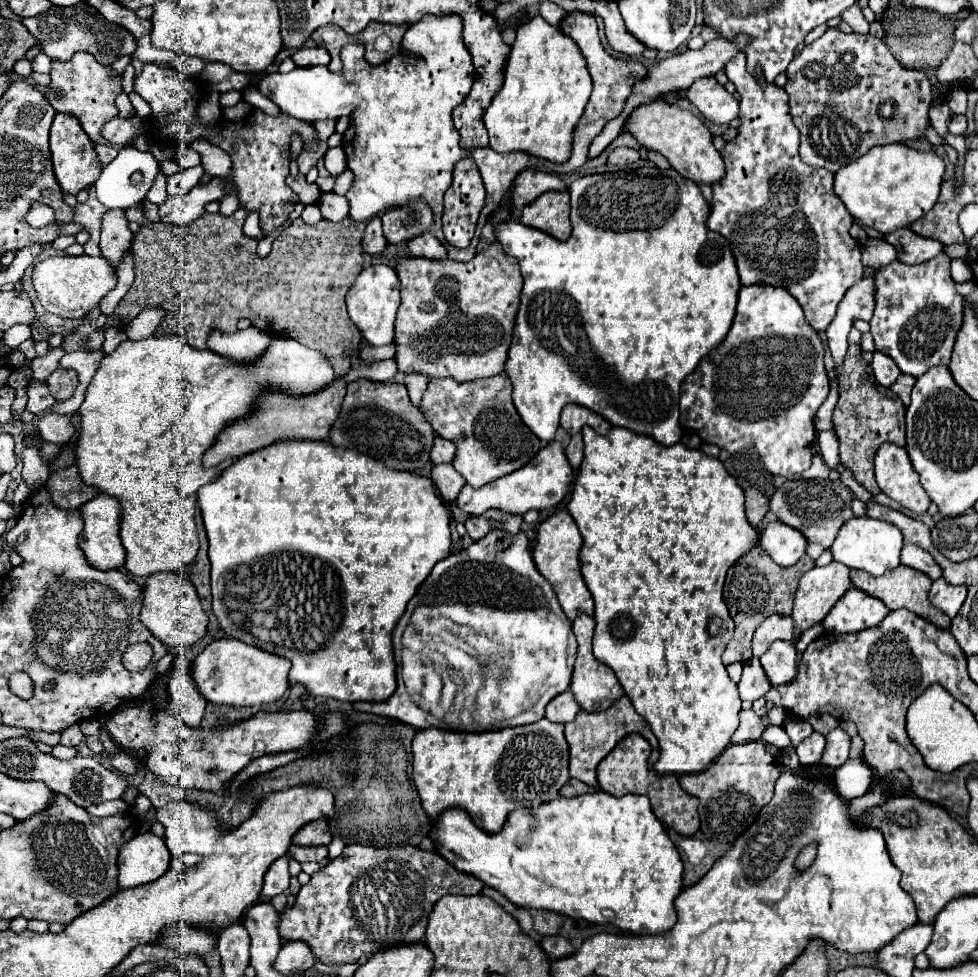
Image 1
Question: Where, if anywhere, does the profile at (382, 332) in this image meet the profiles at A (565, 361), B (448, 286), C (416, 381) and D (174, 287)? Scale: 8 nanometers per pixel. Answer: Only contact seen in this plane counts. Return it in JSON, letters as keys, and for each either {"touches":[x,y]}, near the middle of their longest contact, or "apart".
{"A":"apart","B":{"touches":[399,304]},"C":"apart","D":{"touches":[347,310]}}

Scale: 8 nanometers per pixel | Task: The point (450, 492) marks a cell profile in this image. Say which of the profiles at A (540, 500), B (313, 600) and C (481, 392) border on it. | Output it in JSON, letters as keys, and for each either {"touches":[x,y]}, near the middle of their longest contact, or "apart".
{"A":{"touches":[459,492]},"B":{"touches":[434,484]},"C":{"touches":[459,472]}}

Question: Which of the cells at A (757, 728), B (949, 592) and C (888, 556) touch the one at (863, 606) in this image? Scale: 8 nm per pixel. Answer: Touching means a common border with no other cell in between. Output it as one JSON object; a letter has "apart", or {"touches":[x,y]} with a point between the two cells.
{"A":"apart","B":"apart","C":"apart"}

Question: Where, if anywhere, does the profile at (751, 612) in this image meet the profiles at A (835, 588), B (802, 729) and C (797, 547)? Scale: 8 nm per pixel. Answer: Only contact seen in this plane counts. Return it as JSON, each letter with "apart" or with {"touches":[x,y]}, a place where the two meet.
{"A":{"touches":[796,588]},"B":"apart","C":{"touches":[775,561]}}

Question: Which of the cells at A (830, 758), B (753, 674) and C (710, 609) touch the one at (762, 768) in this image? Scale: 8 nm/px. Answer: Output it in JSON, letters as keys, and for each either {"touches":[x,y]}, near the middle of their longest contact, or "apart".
{"A":"apart","B":"apart","C":{"touches":[709,764]}}

